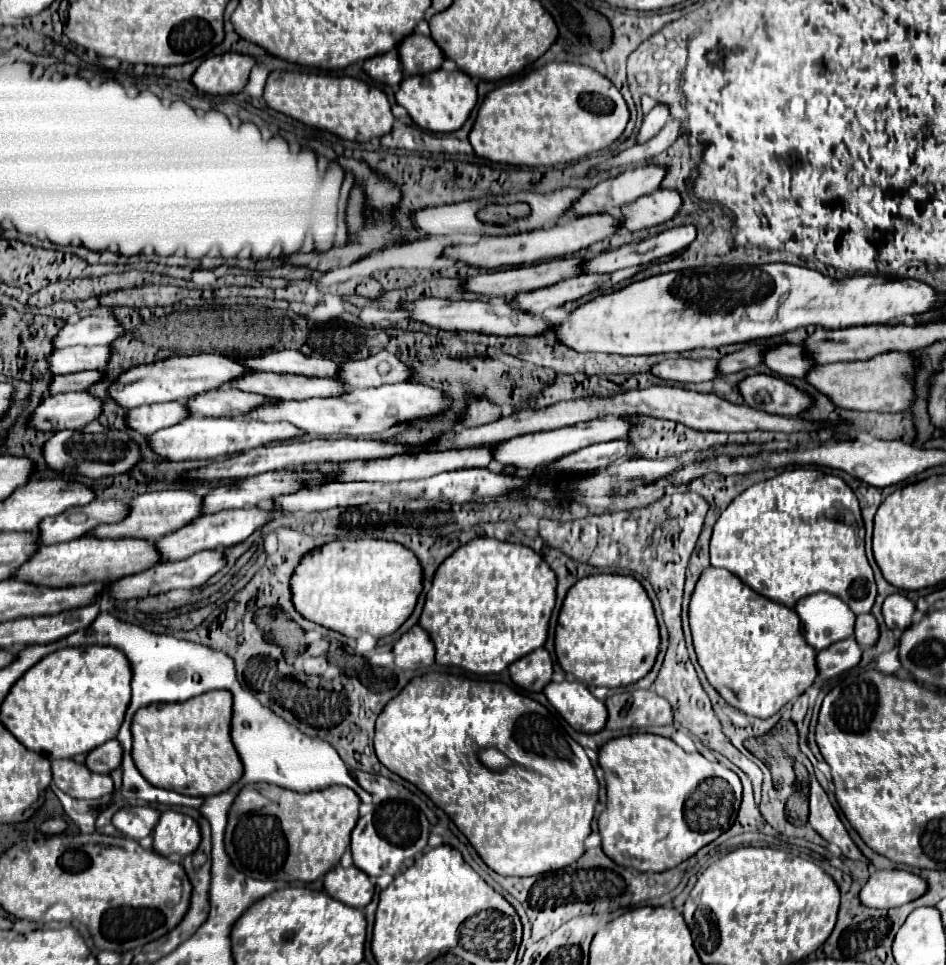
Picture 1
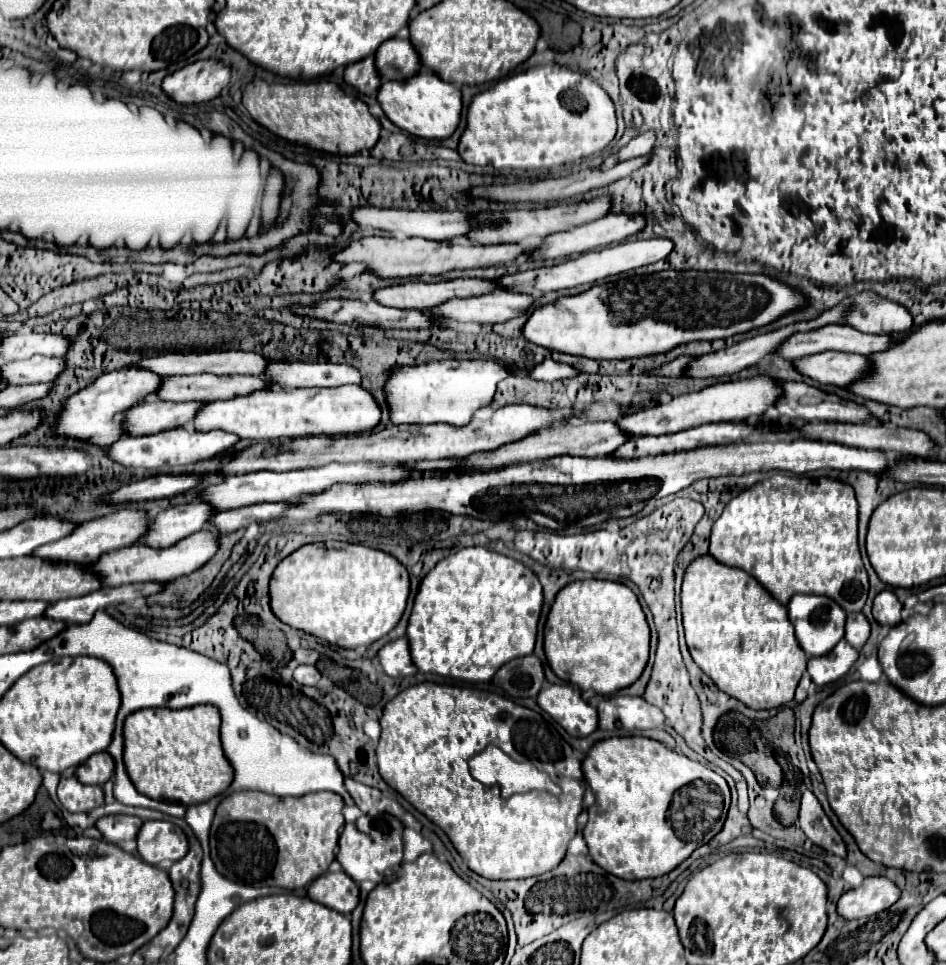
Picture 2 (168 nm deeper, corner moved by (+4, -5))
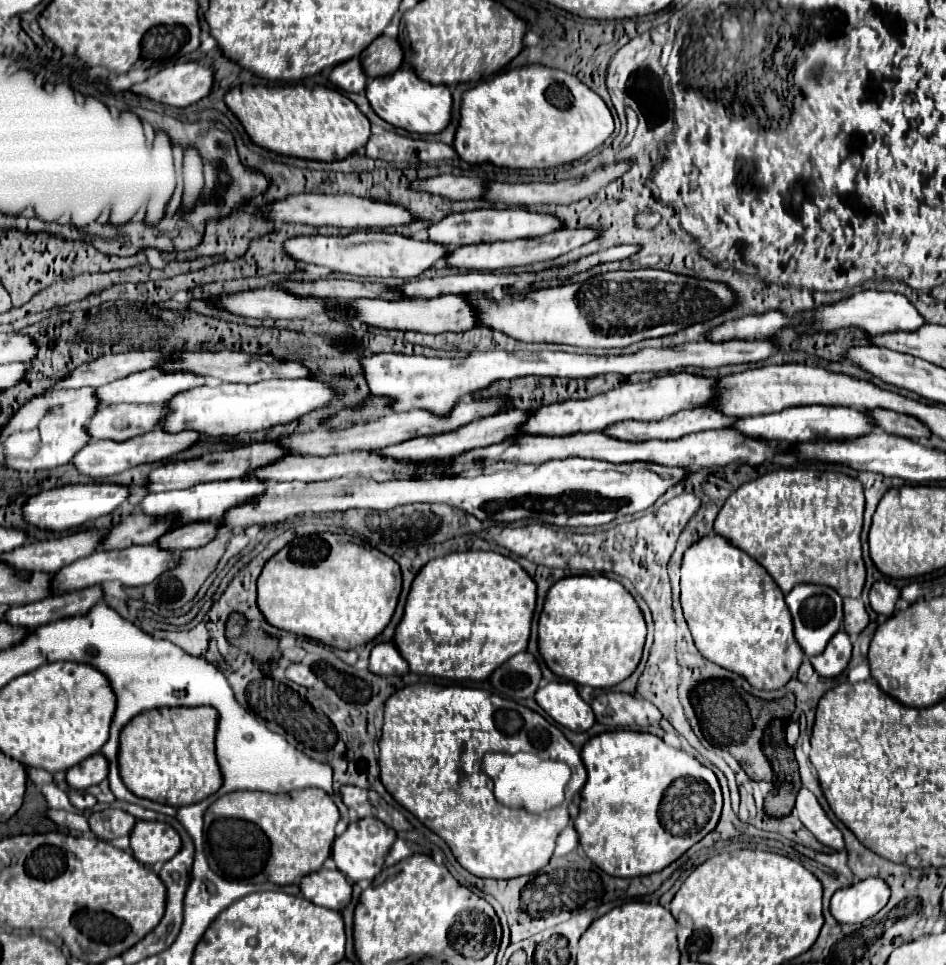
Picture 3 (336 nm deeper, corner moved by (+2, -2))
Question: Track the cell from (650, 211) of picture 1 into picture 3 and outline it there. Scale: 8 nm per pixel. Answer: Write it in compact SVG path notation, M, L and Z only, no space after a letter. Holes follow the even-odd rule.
M560 229L542 237L534 237L534 239L516 239L516 241L502 241L502 243L482 243L482 245L466 245L460 247L456 251L452 251L446 261L452 267L460 267L460 269L468 269L468 271L496 271L496 269L510 269L510 267L524 267L524 265L532 265L532 263L540 263L540 261L552 261L572 249L578 249L586 243L590 243L590 239L598 239L600 233L594 229Z

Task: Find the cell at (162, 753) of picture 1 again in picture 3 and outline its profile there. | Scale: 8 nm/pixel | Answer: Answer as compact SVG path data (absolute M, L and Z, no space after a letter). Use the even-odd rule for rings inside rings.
M160 707L136 715L120 733L118 763L122 781L134 795L166 803L172 807L194 805L214 795L222 787L222 773L216 761L216 747L214 747L216 727L218 727L218 711L212 707Z

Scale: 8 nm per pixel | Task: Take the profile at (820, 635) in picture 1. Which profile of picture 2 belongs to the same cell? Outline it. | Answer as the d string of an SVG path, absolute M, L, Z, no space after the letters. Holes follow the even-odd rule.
M794 594L788 602L788 618L796 630L796 638L808 656L822 656L844 638L846 614L832 602L832 598L820 598L820 594Z

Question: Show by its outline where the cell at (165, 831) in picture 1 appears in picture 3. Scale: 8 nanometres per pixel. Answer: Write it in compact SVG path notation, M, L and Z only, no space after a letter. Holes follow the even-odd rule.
M136 821L130 833L130 845L134 859L144 865L156 865L170 861L180 849L182 839L174 827L160 821Z

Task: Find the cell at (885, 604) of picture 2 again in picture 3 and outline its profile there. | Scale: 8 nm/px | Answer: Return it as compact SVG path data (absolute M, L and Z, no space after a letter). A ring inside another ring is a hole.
M876 581L870 589L870 607L878 615L890 617L894 613L898 597L900 597L900 591L894 585L890 585L886 581Z

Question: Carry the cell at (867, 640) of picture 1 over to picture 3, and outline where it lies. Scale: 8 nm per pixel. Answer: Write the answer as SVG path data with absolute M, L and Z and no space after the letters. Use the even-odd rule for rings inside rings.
M844 599L844 631L848 635L860 635L868 627L870 619L860 599Z

